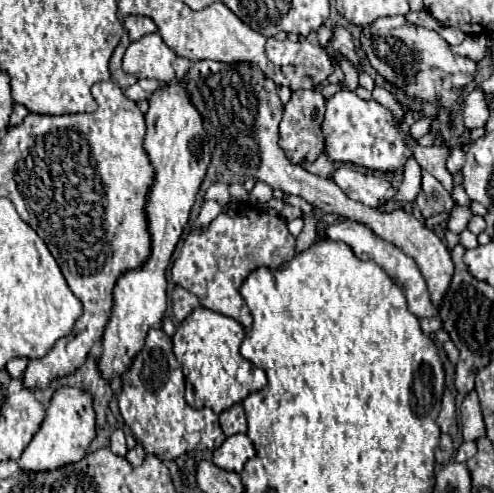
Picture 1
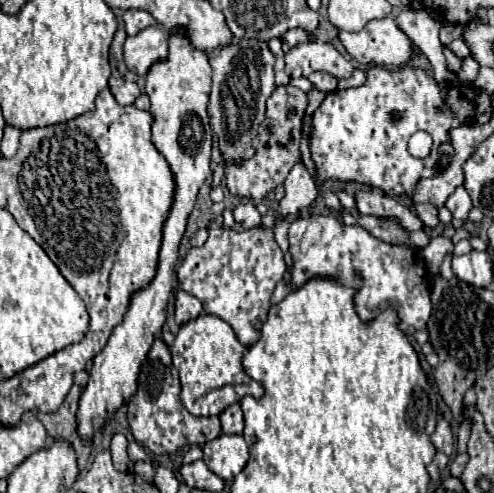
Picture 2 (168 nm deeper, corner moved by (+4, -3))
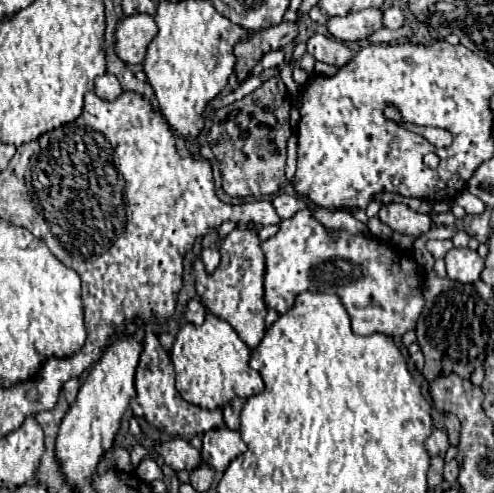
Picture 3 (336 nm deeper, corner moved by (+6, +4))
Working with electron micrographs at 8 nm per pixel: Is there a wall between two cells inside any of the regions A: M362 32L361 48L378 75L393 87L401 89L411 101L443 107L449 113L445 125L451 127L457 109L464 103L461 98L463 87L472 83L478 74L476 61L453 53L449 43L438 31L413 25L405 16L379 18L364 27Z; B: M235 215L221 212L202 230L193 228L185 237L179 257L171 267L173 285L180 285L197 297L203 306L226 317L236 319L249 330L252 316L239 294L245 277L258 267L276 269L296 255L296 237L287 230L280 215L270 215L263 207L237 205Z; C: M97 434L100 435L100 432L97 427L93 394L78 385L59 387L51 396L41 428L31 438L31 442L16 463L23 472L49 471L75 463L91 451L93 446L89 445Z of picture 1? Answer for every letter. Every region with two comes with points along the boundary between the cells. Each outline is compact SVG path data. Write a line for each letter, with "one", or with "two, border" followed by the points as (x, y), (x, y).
A: one
B: one
C: one

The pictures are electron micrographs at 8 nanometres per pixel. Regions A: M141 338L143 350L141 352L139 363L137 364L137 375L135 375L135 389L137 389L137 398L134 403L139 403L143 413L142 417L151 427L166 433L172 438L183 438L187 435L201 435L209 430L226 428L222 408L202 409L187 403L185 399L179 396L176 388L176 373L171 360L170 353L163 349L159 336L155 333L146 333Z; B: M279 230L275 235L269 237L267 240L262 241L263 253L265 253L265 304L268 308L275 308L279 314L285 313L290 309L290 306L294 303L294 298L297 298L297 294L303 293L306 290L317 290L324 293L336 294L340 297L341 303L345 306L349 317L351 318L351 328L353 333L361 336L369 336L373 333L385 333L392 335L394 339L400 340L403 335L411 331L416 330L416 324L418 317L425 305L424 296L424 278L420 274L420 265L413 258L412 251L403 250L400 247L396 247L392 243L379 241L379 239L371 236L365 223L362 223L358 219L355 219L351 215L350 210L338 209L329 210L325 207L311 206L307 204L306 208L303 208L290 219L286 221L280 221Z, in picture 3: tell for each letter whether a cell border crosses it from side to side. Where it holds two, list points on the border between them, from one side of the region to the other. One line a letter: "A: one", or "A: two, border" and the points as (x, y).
A: one
B: two, border (313, 206), (312, 214), (330, 229), (343, 228), (348, 232), (357, 234), (368, 233)

